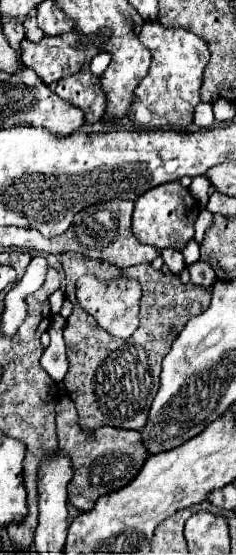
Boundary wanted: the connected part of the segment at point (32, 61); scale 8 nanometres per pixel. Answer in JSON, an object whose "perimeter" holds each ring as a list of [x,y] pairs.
{"perimeter":[[[108,29],[101,30],[101,37],[95,39],[95,43],[87,48],[77,48],[79,35],[69,31],[69,33],[63,33],[59,37],[49,37],[45,35],[39,43],[33,43],[29,39],[25,39],[21,43],[21,49],[23,49],[23,63],[27,67],[31,67],[47,85],[63,79],[63,77],[71,77],[71,75],[77,75],[85,63],[90,63],[95,55],[99,51],[99,43],[106,41],[109,38],[110,31]]]}

